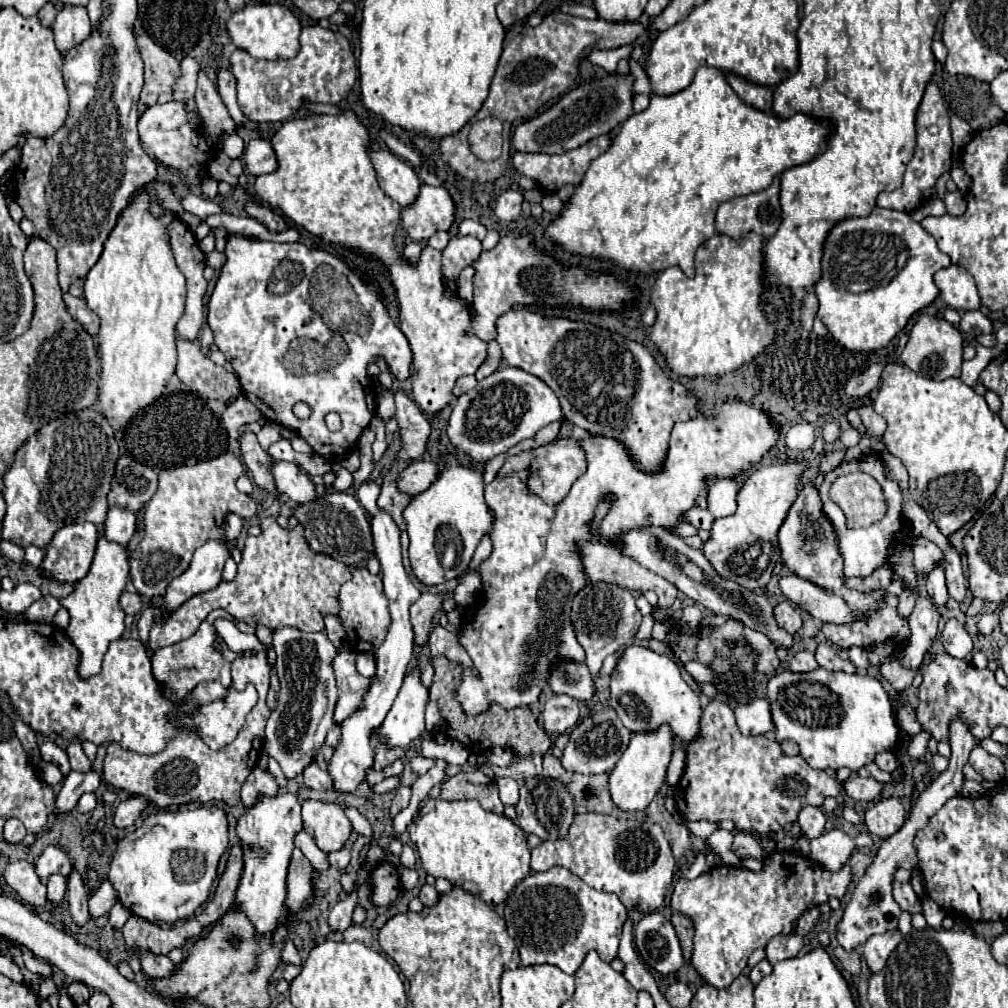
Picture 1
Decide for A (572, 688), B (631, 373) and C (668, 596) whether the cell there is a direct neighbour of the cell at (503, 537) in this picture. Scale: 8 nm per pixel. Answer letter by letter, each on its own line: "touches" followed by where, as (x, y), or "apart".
A: touches (554, 665)
B: touches (667, 449)
C: touches (582, 559)

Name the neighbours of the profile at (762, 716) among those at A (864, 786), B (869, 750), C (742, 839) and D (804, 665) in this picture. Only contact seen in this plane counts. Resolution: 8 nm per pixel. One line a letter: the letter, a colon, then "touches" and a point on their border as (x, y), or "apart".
A: apart
B: touches (770, 712)
C: apart
D: apart

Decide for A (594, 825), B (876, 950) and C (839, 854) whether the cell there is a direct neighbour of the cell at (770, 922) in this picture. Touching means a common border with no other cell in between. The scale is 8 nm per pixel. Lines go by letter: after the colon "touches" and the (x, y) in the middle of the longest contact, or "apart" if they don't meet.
A: touches (671, 893)
B: apart
C: touches (832, 870)

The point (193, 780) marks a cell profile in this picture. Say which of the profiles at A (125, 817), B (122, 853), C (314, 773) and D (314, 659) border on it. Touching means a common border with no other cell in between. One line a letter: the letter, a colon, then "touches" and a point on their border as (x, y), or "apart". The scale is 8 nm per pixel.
A: touches (144, 797)
B: touches (178, 808)
C: apart
D: touches (264, 730)

